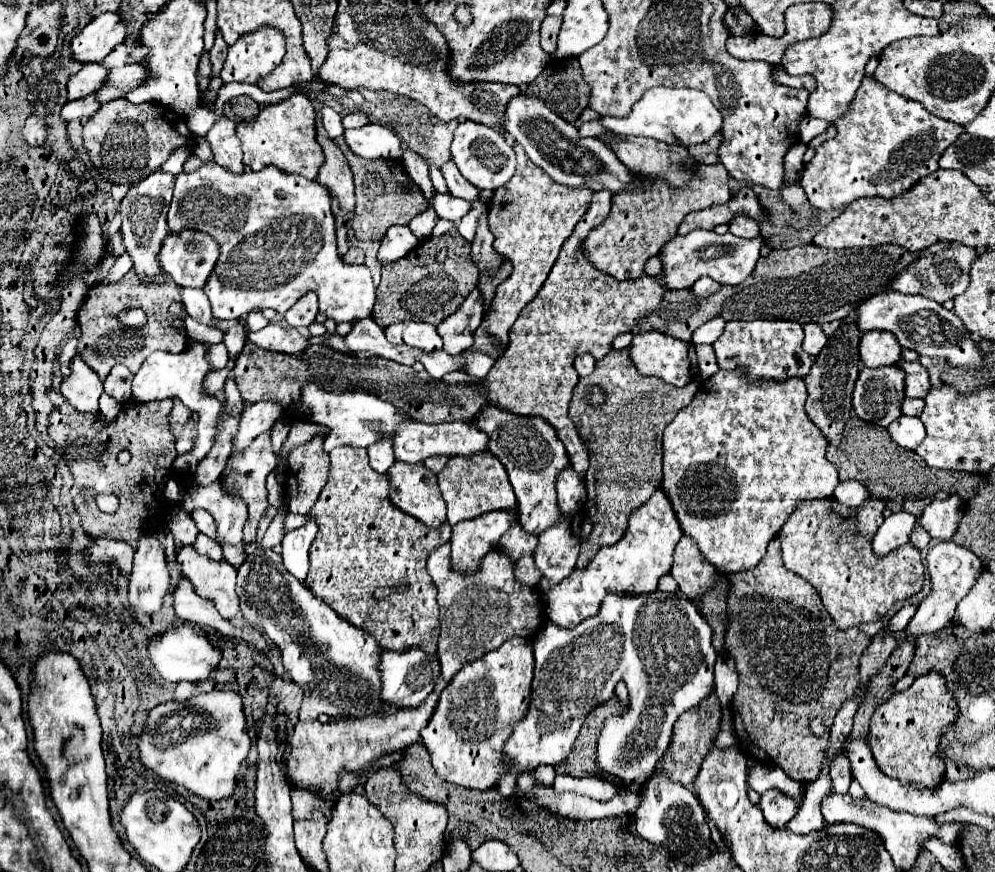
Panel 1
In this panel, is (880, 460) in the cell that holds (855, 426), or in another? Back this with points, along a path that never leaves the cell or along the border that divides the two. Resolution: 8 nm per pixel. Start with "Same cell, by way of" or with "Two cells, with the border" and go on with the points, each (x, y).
Same cell, by way of (870, 443)

